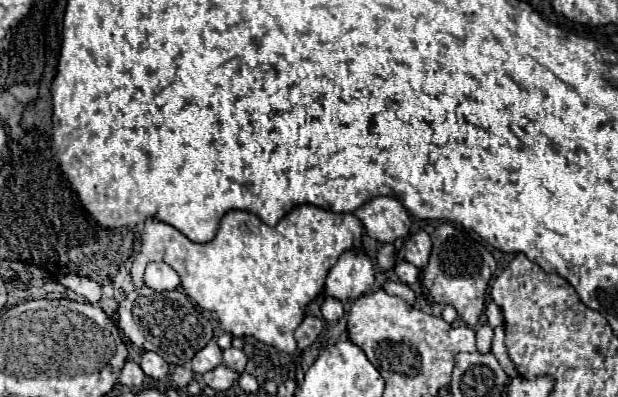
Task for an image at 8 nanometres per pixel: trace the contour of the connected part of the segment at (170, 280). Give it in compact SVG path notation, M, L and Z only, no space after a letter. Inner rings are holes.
M149 263L143 275L143 283L155 291L173 291L181 285L179 275L167 263Z

